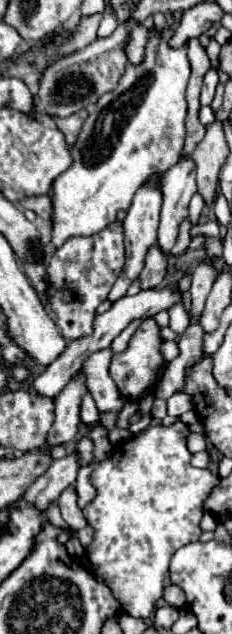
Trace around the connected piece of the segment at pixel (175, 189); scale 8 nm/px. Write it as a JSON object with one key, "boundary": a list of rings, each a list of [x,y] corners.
{"boundary":[[[180,156],[178,164],[174,164],[162,178],[162,214],[160,214],[160,228],[158,228],[158,246],[168,252],[178,236],[178,226],[184,218],[188,218],[188,202],[196,192],[196,164],[190,156]]]}

